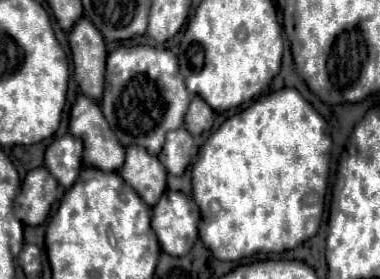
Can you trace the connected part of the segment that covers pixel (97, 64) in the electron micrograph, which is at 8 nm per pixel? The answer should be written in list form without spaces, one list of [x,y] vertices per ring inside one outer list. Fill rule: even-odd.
[[[81,18],[69,32],[69,46],[73,54],[75,82],[79,90],[91,100],[101,100],[107,56],[101,32],[93,28],[91,20]]]

